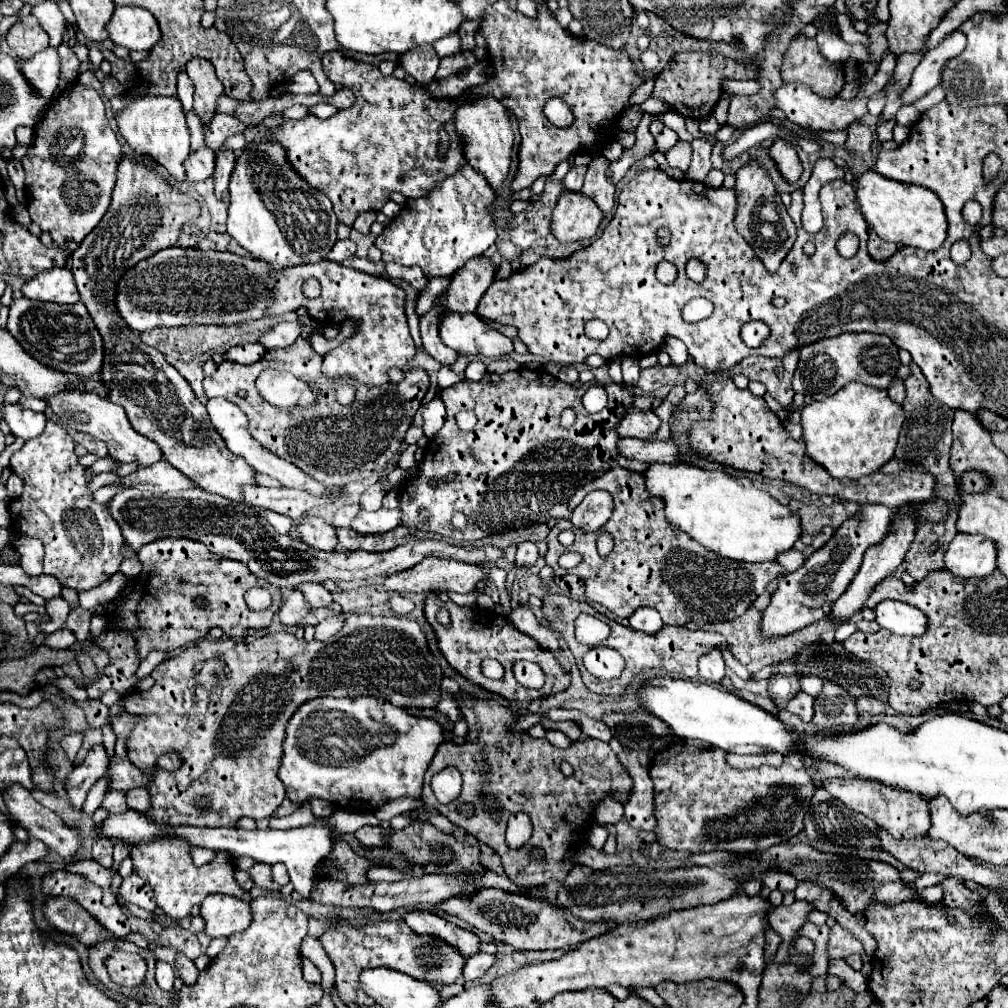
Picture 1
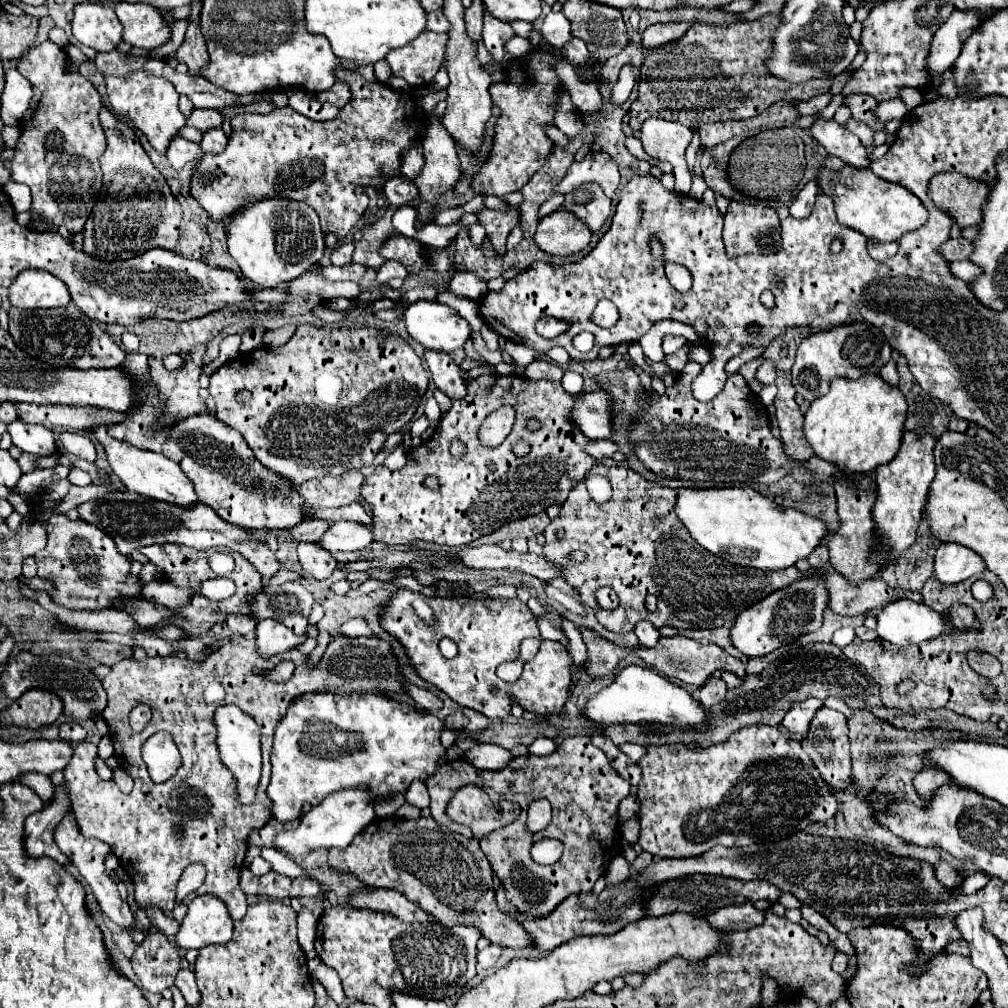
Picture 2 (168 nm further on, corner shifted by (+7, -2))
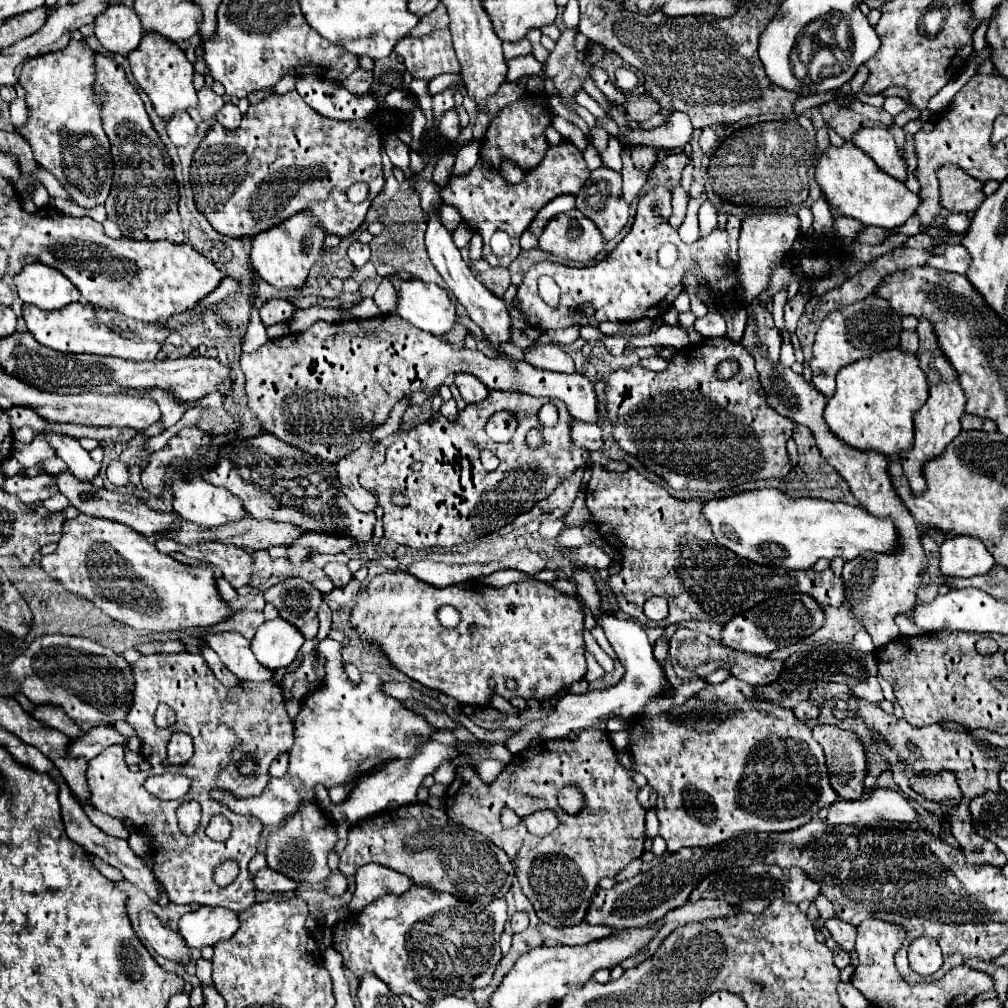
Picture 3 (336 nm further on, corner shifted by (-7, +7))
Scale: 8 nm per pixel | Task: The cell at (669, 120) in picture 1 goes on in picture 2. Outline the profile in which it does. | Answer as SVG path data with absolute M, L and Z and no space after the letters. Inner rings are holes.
M588 152L582 162L574 162L568 168L566 178L556 186L554 192L568 194L576 186L582 186L586 182L596 182L604 190L604 194L612 198L620 184L620 174L614 158L606 152Z

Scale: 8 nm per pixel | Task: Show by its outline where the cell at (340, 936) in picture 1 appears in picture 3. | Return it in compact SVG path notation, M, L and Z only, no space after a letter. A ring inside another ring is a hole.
M414 885L402 895L386 895L370 903L362 913L350 915L348 921L334 927L334 949L344 957L344 965L356 975L364 973L378 975L396 995L406 993L420 1003L442 999L446 995L472 997L472 991L486 987L500 963L500 935L504 931L508 913L506 901L494 899L486 907L476 901L456 899L450 893L438 893L434 889Z

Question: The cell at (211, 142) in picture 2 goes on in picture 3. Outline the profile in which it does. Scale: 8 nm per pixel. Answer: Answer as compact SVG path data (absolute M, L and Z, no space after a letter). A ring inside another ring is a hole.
M226 103L218 113L216 113L216 121L222 123L226 129L238 129L240 121L242 121L242 113L234 103Z

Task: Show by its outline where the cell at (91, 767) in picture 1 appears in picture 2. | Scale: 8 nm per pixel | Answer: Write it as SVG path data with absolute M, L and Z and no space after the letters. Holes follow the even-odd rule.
M54 786L56 798L52 802L44 804L44 808L32 816L26 818L24 824L24 850L30 858L42 858L48 856L56 860L58 864L68 864L70 860L60 852L60 848L54 844L54 828L64 818L64 814L70 810L70 794L68 786Z

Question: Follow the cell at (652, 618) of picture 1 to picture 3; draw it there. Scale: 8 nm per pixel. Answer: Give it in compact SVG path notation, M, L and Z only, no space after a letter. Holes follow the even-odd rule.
M658 639L654 645L654 657L658 657L658 663L666 669L666 661L668 661L668 641L666 639Z

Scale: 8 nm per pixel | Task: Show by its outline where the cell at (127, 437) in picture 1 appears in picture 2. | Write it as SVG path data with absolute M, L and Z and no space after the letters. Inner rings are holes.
M100 426L96 430L90 430L92 436L96 436L96 440L102 444L106 458L110 462L112 472L122 480L122 484L132 490L138 492L146 498L156 498L156 500L166 500L166 502L176 502L182 506L190 506L194 504L198 498L194 494L194 486L192 482L186 478L186 474L180 470L180 466L176 462L172 462L170 458L166 458L160 452L148 452L148 450L140 450L136 446L132 446L130 442L124 440L116 440L108 434L108 426Z

